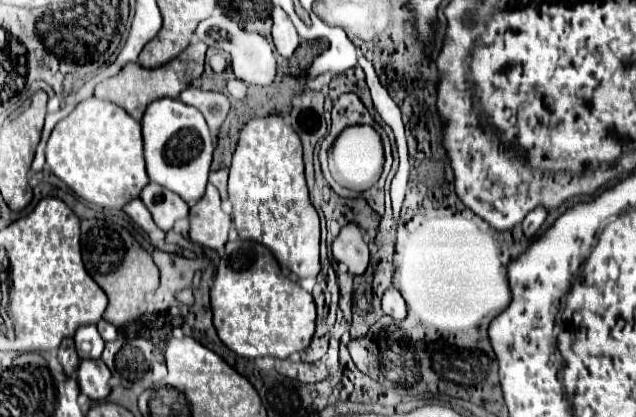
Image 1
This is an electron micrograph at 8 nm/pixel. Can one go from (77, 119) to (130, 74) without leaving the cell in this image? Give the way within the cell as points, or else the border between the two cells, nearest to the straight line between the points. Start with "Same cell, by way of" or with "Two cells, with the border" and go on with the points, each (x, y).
Two cells, with the border (93, 95), (97, 99), (115, 103), (115, 105), (118, 105), (119, 107), (121, 107), (121, 109), (124, 109), (133, 119), (140, 121)

